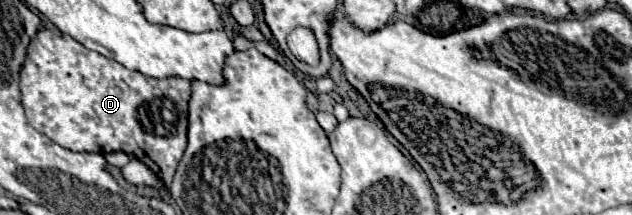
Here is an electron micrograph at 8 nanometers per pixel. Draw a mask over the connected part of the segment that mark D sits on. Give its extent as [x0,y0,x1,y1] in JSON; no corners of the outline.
[19,29,191,189]

